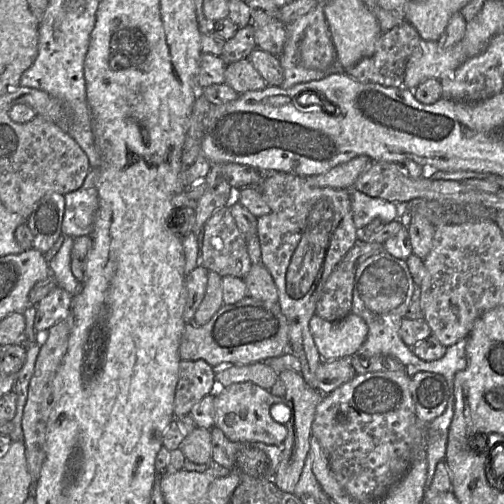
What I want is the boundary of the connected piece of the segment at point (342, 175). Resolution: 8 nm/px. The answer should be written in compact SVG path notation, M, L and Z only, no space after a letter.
M359 155L346 163L333 167L326 173L305 178L308 184L314 187L349 189L354 186L357 178L372 164L372 162L370 157Z

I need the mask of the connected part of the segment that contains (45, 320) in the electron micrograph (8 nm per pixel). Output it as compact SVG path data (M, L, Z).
M57 285L35 305L34 329L38 335L45 334L49 328L70 315L72 298Z

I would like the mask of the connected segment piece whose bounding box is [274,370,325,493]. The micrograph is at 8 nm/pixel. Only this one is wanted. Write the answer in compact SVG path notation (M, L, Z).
M284 370L278 373L286 388L284 399L290 408L290 419L287 423L287 436L281 445L281 460L274 478L275 485L286 493L293 493L302 473L306 456L310 450L310 438L312 436L312 423L316 413L316 407L325 394L317 388L309 386L300 373L292 370Z

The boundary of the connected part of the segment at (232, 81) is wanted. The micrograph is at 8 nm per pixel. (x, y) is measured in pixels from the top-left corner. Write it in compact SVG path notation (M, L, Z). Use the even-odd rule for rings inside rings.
M241 59L226 66L225 83L239 95L248 91L263 90L267 86L248 59Z

